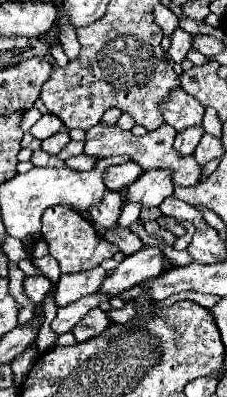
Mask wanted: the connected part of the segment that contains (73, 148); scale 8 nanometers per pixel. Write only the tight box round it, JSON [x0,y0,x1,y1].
[57,141,85,161]

